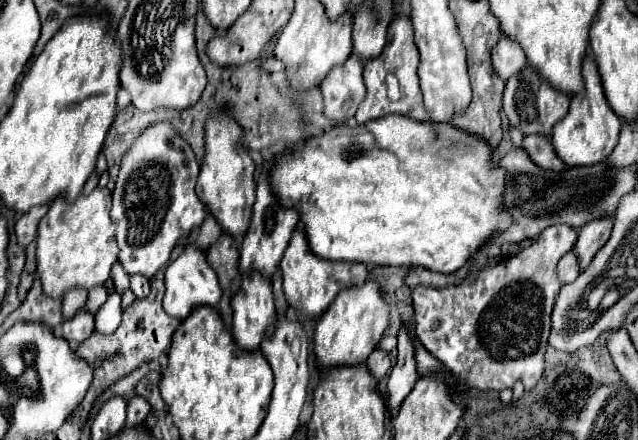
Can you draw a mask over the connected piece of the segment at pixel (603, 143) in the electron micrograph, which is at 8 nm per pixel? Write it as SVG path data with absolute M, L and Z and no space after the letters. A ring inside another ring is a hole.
M585 59L583 61L583 79L585 79L585 95L575 95L571 99L571 109L569 113L553 127L553 137L551 143L557 151L557 155L571 167L587 167L593 163L601 163L609 157L613 147L617 145L619 131L621 131L621 119L613 113L613 109L607 105L607 99L603 95L603 85L599 71L595 67L595 61Z

